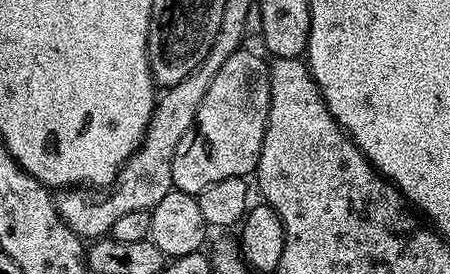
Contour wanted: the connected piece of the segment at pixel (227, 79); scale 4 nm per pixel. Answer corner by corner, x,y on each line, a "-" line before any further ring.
242,47
226,63
222,63
222,71
214,75
214,83
210,83
210,91
206,91
206,99
202,99
202,107
198,107
198,115
194,119
192,129
182,135
182,143
174,151
172,164
172,183
179,192
197,194
202,187
210,187
210,183
218,183
218,179
231,177
247,178
255,174
256,164
262,151
264,132
268,122
270,107
270,75
269,62
263,61
248,47

